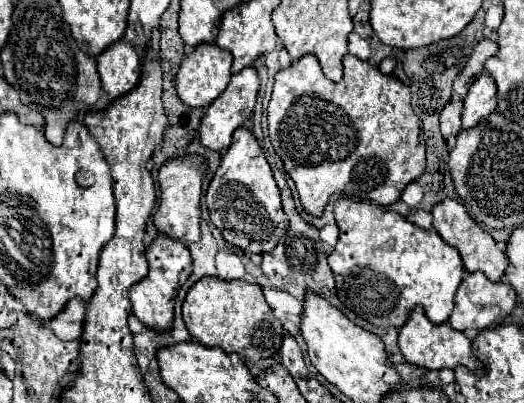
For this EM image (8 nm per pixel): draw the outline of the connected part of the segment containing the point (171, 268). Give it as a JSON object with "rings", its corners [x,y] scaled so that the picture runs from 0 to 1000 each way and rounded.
{"rings":[[[305,583],[290,608],[279,618],[282,643],[282,682],[267,702],[260,702],[248,717],[248,747],[252,747],[252,777],[256,787],[282,816],[294,821],[321,821],[328,811],[332,787],[332,737],[336,722],[351,707],[351,697],[366,677],[366,638],[351,603],[332,598],[317,583]]]}

